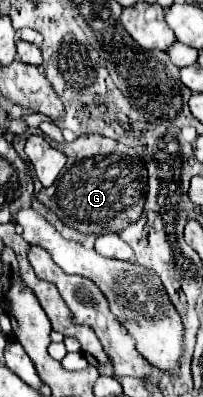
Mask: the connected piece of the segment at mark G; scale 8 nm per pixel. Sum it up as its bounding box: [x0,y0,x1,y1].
[36,136,148,236]

